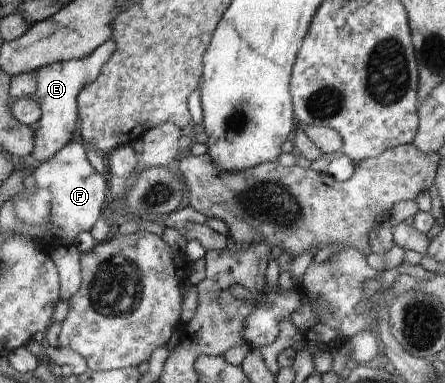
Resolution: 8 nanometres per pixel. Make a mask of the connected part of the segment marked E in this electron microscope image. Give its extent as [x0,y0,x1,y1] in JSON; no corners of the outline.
[32,39,116,164]

